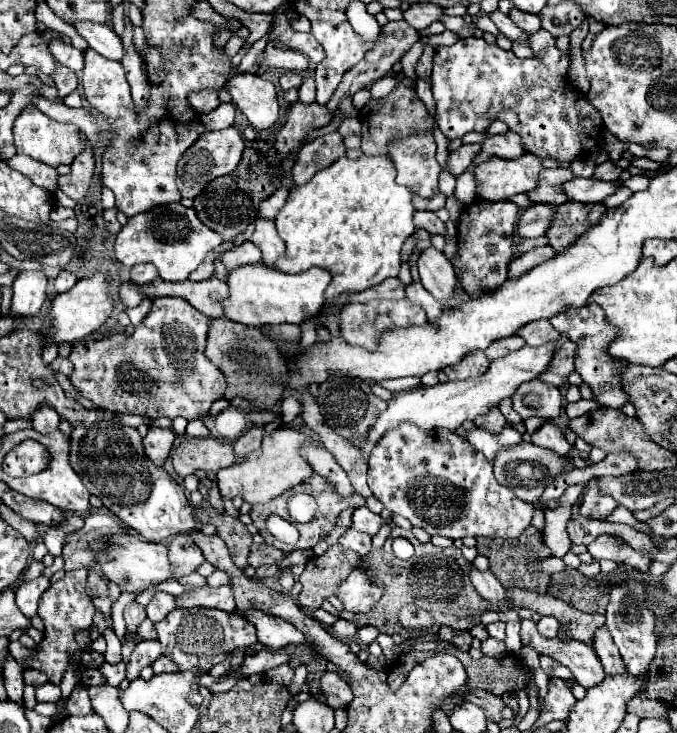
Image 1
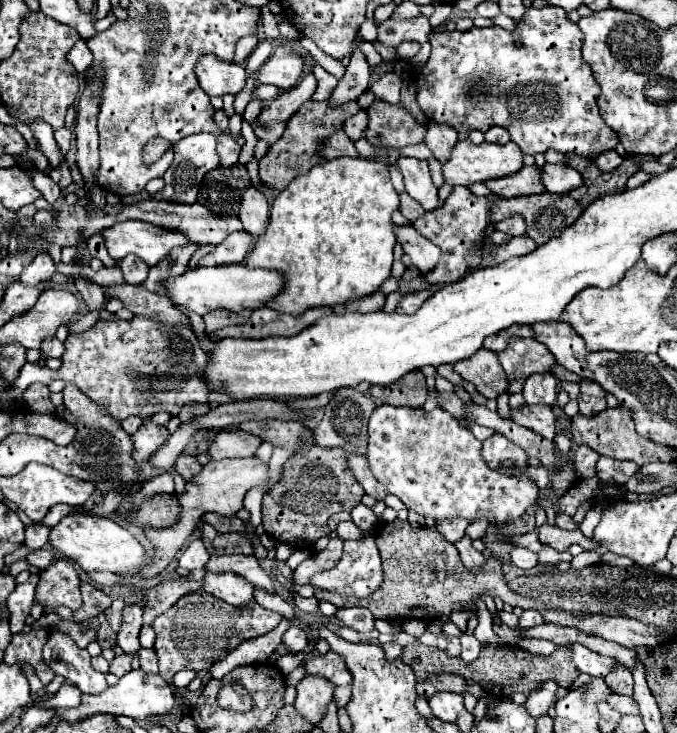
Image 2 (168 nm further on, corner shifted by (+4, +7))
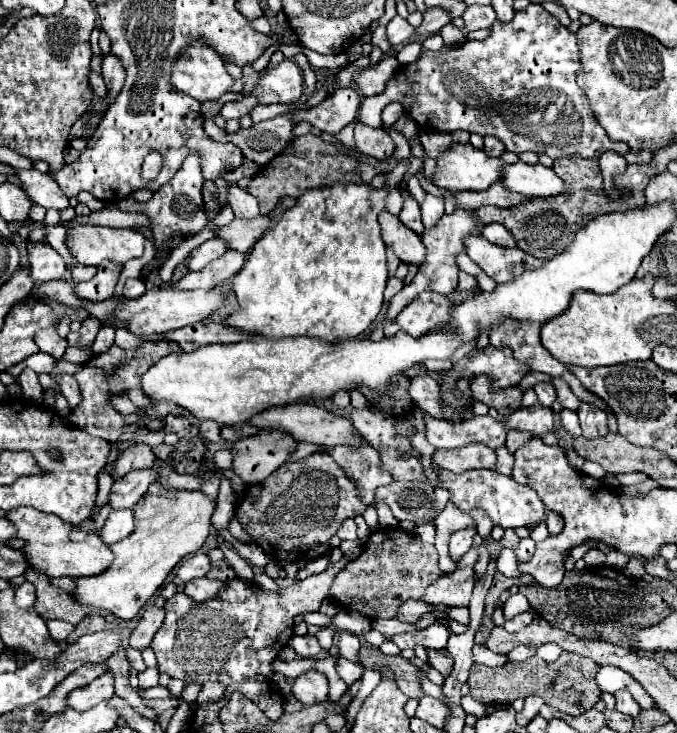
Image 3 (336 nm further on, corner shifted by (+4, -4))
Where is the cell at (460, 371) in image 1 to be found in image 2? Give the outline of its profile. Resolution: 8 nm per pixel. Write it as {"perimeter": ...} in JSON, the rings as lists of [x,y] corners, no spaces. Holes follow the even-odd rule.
{"perimeter":[[[481,347],[479,353],[475,353],[473,357],[455,363],[455,371],[463,379],[471,381],[477,393],[481,393],[487,399],[497,399],[501,393],[507,393],[509,389],[507,375],[499,365],[497,355],[489,349]]]}

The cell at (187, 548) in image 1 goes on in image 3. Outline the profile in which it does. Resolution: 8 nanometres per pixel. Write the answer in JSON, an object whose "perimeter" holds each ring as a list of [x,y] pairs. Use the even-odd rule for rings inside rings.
{"perimeter":[[[195,552],[193,556],[185,558],[177,570],[177,578],[181,582],[189,582],[193,578],[203,578],[209,572],[209,558],[205,552]]]}

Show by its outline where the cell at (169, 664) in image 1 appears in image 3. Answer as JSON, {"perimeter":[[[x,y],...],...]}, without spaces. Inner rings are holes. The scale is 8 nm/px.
{"perimeter":[[[145,668],[145,670],[139,674],[139,686],[141,686],[141,688],[153,688],[153,686],[157,686],[157,680],[159,680],[157,668]]]}

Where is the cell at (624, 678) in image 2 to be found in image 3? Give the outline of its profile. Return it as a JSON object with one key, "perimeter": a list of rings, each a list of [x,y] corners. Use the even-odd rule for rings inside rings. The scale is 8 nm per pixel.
{"perimeter":[[[619,690],[615,692],[615,708],[623,714],[629,714],[629,716],[637,716],[641,712],[639,704],[633,700],[633,696],[627,692],[627,690]]]}

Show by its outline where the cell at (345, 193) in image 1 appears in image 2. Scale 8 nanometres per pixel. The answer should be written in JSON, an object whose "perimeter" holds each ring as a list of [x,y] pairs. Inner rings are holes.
{"perimeter":[[[333,159],[333,161],[325,161],[323,165],[315,165],[315,169],[311,169],[305,175],[295,177],[287,189],[283,189],[275,203],[271,205],[271,217],[269,217],[269,225],[265,229],[265,233],[261,233],[255,241],[255,247],[251,249],[251,253],[245,259],[247,267],[261,267],[261,269],[273,269],[283,273],[285,277],[285,291],[279,291],[277,297],[273,297],[271,301],[267,301],[265,307],[271,307],[279,313],[291,313],[291,315],[299,315],[305,313],[311,307],[333,307],[333,305],[347,305],[347,301],[357,301],[363,299],[371,293],[375,293],[381,283],[391,275],[391,263],[393,263],[393,247],[395,247],[395,235],[393,235],[393,223],[391,223],[391,213],[399,207],[399,195],[393,189],[391,177],[389,177],[389,169],[385,163],[373,163],[367,159]]]}

